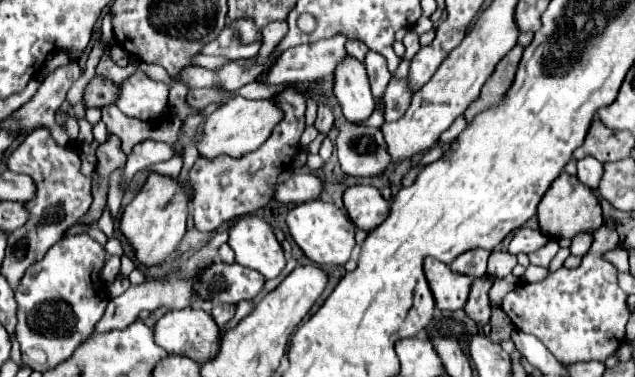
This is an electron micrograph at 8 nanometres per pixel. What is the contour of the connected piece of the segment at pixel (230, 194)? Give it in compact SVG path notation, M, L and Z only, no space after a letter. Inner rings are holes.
M294 85L282 89L272 97L272 101L278 101L282 105L282 121L274 127L274 133L270 141L266 141L262 147L258 147L254 153L248 153L240 159L232 157L216 157L214 161L208 161L204 157L198 157L196 163L190 169L190 187L194 191L194 221L196 229L202 233L216 231L222 223L232 221L236 217L252 215L266 207L274 199L274 183L278 175L292 165L294 155L298 153L298 141L304 131L304 111L306 111L306 97L298 93Z

